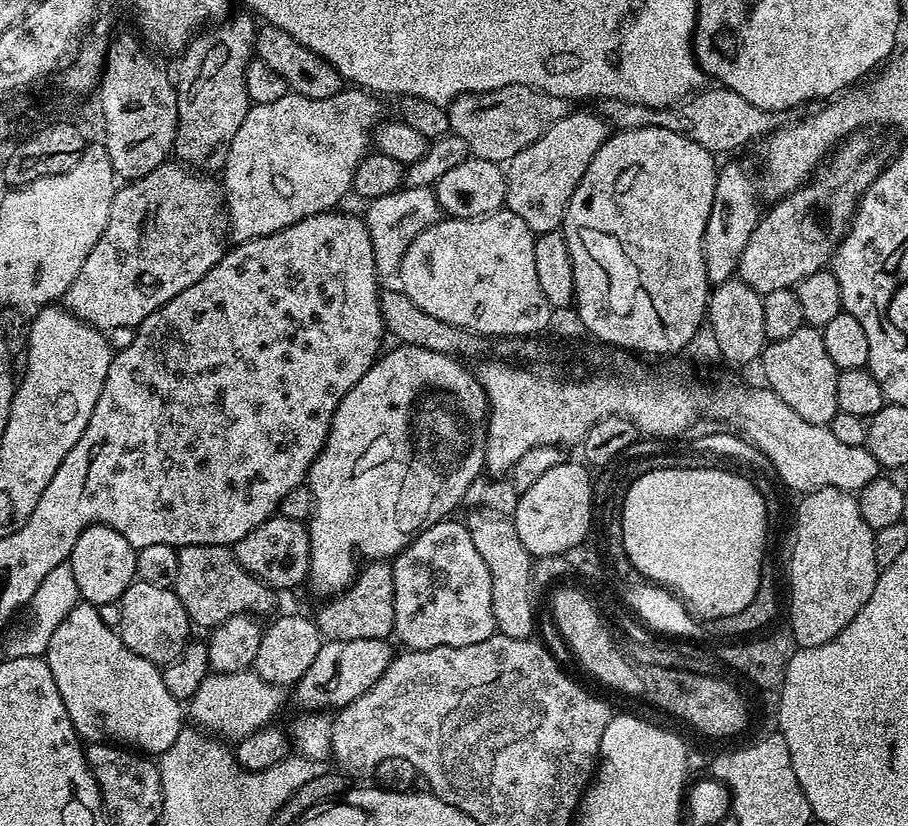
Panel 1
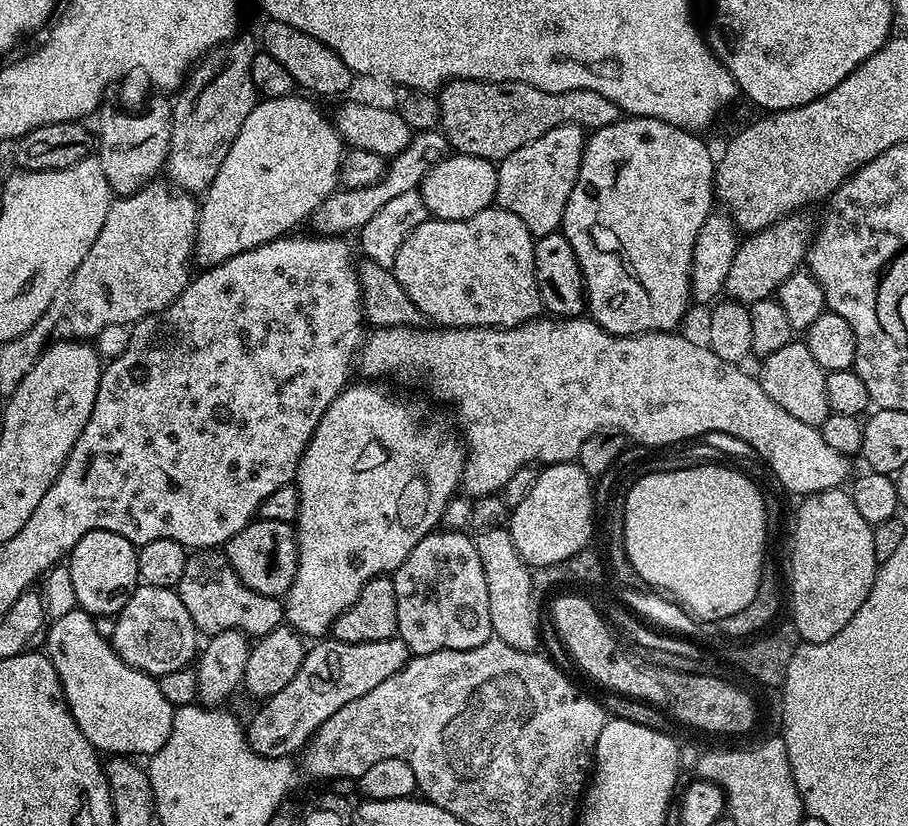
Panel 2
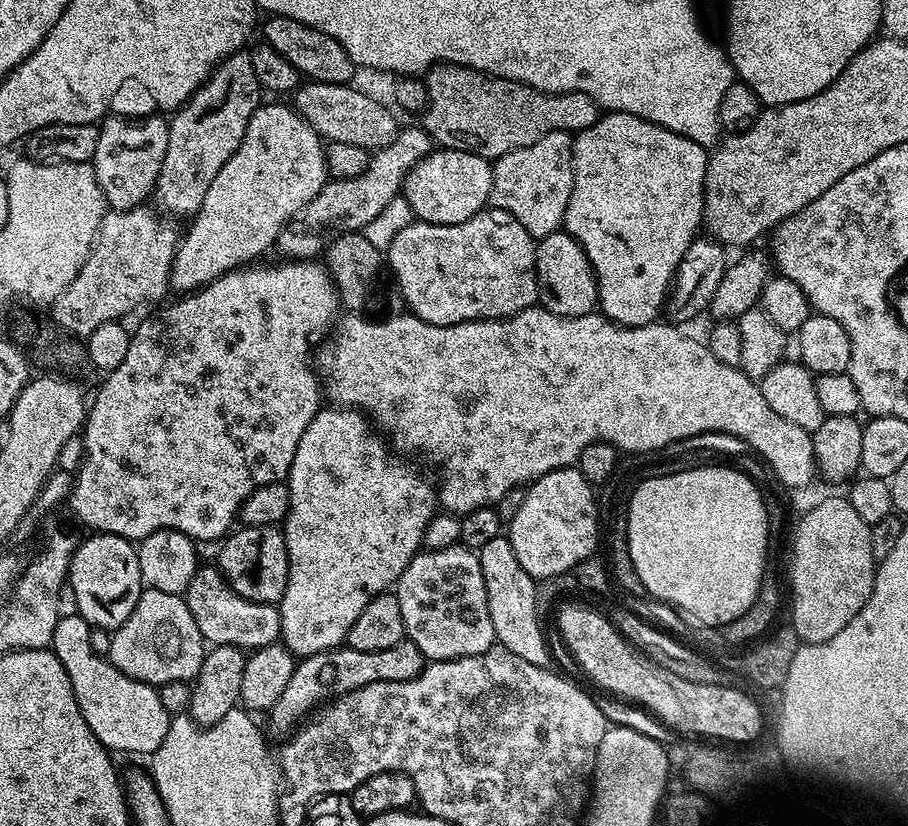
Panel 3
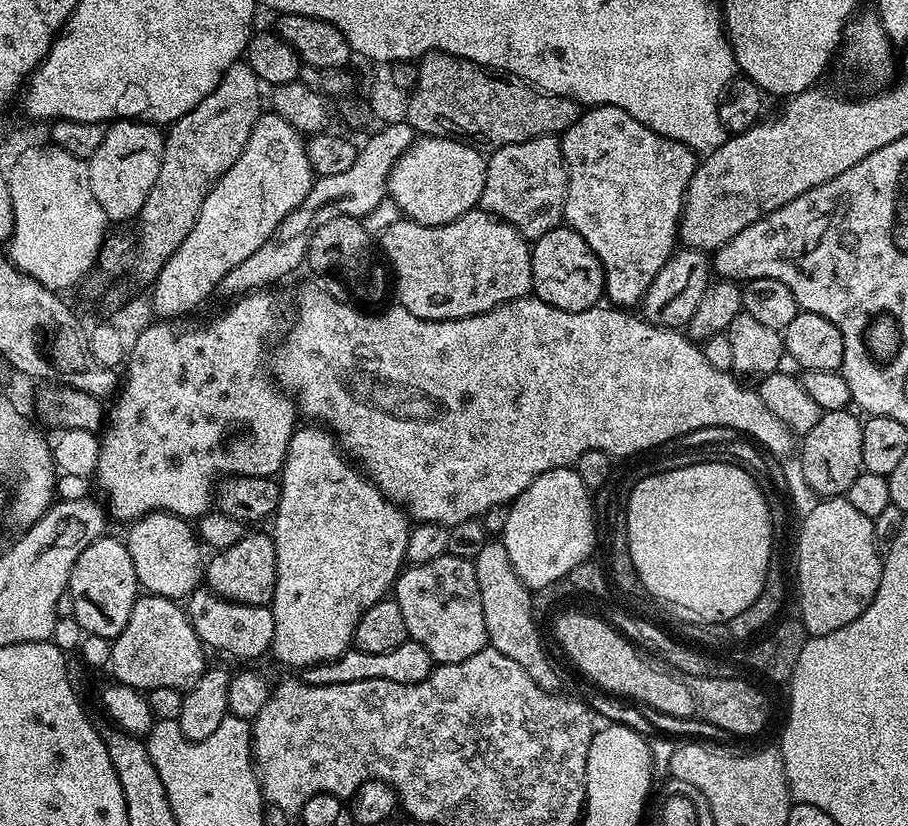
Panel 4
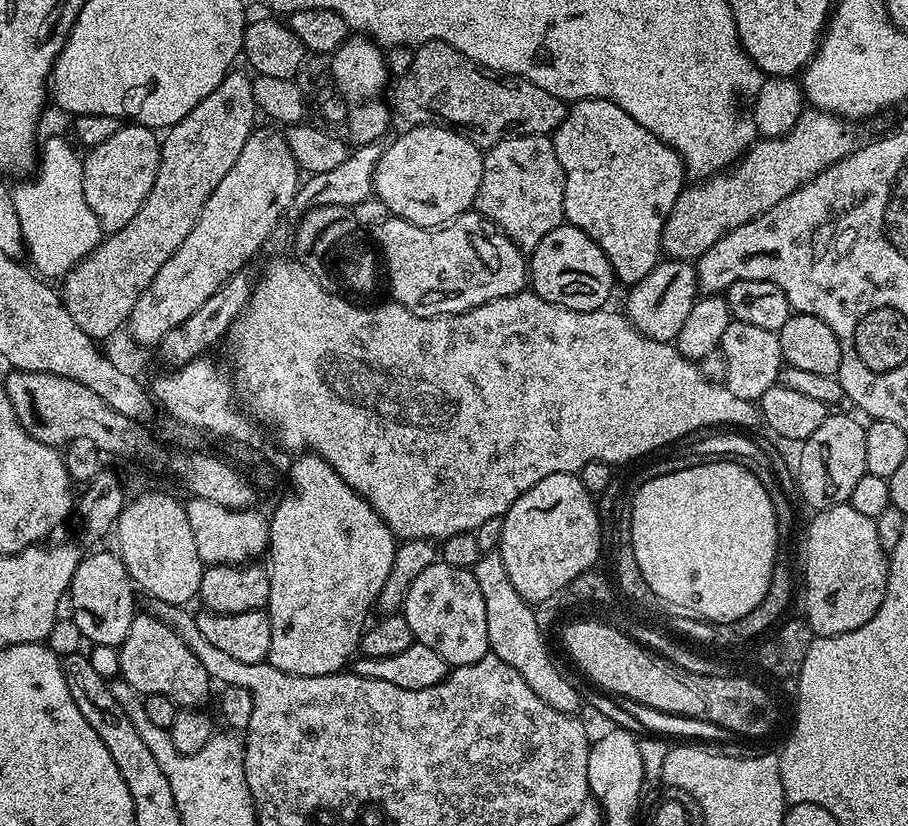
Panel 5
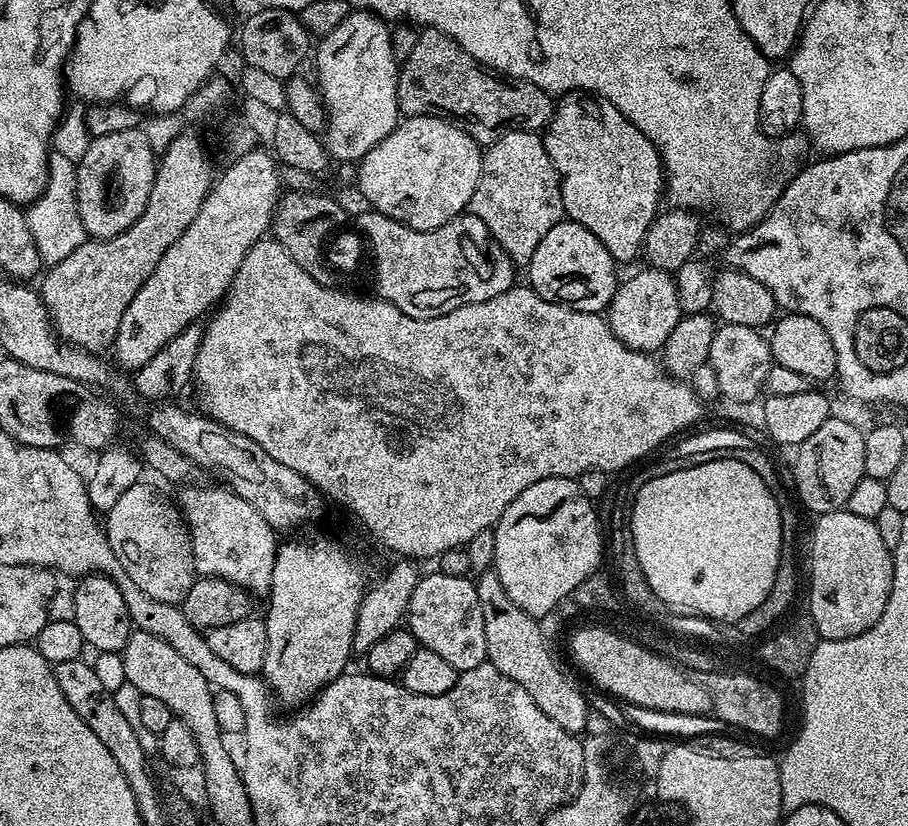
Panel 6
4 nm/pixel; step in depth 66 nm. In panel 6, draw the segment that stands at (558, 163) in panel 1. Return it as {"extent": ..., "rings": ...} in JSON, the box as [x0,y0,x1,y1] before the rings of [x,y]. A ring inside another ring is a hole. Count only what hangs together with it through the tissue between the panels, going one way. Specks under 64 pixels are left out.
{"extent":[467,132,565,266],"rings":[[[507,132],[492,144],[483,149],[480,157],[480,177],[478,186],[474,186],[474,194],[470,198],[467,211],[482,222],[486,222],[486,230],[506,250],[506,254],[517,266],[527,266],[530,258],[534,258],[534,250],[538,250],[538,242],[546,238],[548,231],[555,224],[565,219],[560,175],[550,162],[550,154],[546,154],[543,139],[534,132]]]}

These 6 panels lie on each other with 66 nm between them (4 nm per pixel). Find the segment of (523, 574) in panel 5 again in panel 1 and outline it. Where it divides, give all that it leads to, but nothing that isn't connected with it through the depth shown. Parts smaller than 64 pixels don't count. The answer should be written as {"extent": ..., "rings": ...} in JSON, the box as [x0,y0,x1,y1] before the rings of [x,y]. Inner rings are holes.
{"extent":[514,468,594,554],"rings":[[[559,468],[546,470],[530,490],[520,493],[518,510],[514,523],[522,546],[534,554],[554,554],[560,548],[576,544],[580,536],[585,537],[589,530],[590,510],[593,508],[594,476],[588,468],[580,472],[578,468]]]}

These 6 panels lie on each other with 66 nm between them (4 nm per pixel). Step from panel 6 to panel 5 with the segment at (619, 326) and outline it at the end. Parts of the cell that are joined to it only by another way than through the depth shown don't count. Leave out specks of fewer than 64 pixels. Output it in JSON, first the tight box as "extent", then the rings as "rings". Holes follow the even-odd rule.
{"extent":[627,259,698,342],"rings":[[[661,259],[660,263],[654,266],[654,270],[646,274],[646,278],[631,285],[627,292],[628,321],[646,338],[658,342],[675,341],[698,299],[695,267],[687,260]]]}

